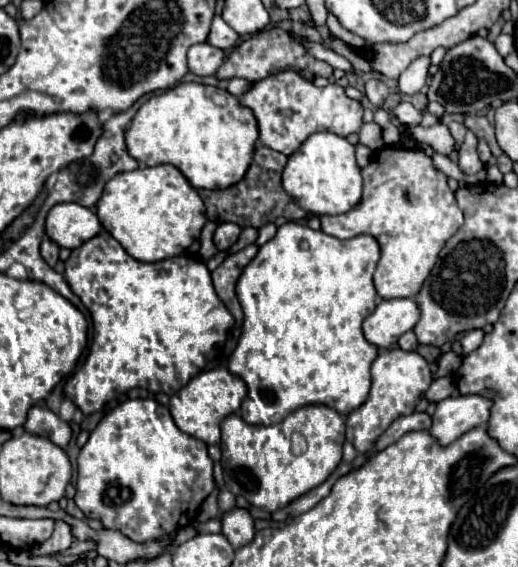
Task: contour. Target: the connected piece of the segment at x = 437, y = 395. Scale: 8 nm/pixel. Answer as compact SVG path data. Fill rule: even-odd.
M440 377L440 379L434 379L434 383L426 391L426 399L430 403L440 403L442 399L446 399L446 397L450 397L454 393L456 393L454 381L450 377Z

